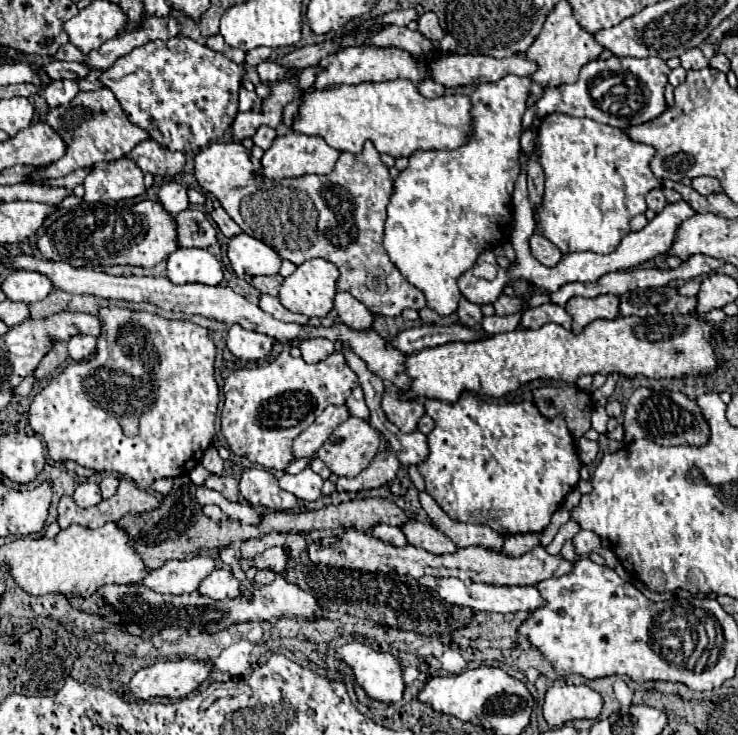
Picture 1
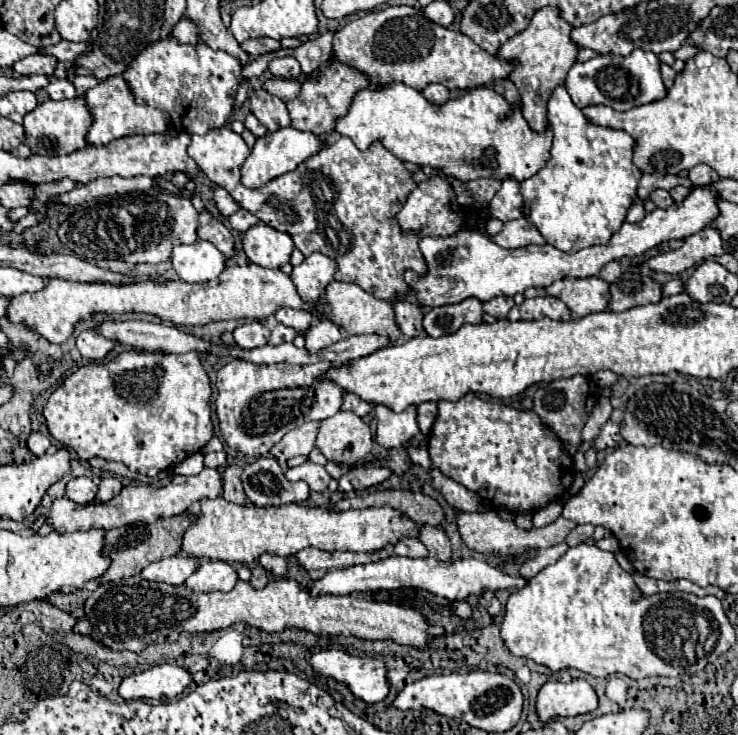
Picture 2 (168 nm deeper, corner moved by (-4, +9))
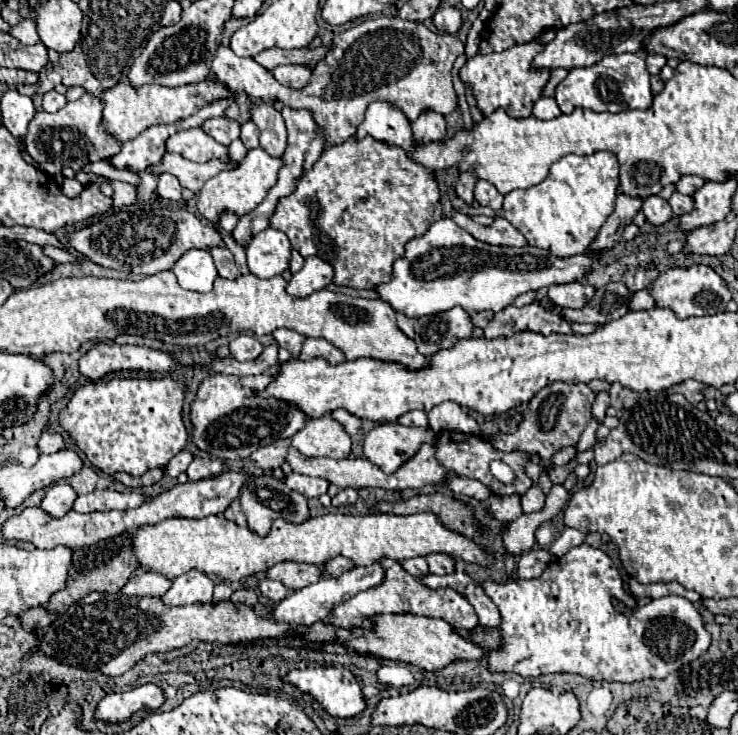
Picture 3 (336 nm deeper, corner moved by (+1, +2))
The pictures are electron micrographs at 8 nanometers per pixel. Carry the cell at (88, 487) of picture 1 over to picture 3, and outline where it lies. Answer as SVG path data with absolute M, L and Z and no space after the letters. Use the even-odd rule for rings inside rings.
M53 484L45 492L39 508L45 514L49 514L51 518L61 518L61 516L65 516L71 510L75 498L77 498L77 494L75 494L75 490L69 484Z

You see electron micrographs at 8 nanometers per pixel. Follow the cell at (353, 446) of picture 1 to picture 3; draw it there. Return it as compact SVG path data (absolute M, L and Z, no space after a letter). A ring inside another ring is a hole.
M331 416L307 420L305 426L291 436L291 446L303 456L347 458L351 452L351 438Z

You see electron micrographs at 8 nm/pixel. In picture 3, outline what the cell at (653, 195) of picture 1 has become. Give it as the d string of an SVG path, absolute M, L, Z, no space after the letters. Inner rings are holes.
M661 196L645 198L641 210L643 210L647 222L653 224L653 226L661 226L661 224L665 224L665 222L669 222L673 218L673 210L671 210L669 202L663 200Z

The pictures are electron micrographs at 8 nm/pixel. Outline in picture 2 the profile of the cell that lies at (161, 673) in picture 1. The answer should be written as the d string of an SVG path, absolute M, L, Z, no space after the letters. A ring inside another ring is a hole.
M160 663L142 673L134 673L122 681L118 693L130 699L174 699L192 683L188 669L176 663Z

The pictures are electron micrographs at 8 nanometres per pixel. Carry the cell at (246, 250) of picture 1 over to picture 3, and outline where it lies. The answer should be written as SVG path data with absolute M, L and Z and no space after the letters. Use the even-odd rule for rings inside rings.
M267 228L255 234L251 244L247 246L249 270L259 278L283 274L289 268L289 260L291 260L291 242L283 232L275 228Z

